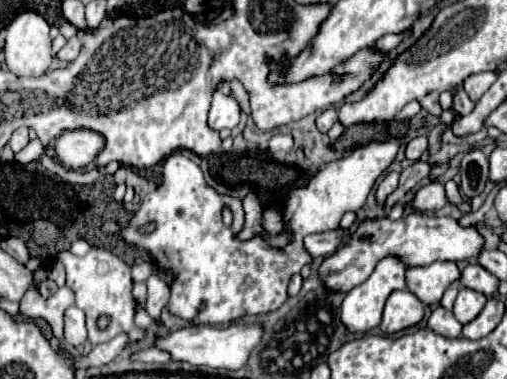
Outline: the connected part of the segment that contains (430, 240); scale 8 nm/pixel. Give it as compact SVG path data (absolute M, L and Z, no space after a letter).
M409 212L405 218L399 218L391 222L385 218L365 220L349 238L349 242L339 248L331 258L327 258L321 268L321 280L331 290L345 290L349 292L357 284L369 278L369 274L375 270L375 266L385 256L401 256L405 264L409 266L427 266L437 260L471 260L477 258L483 250L485 238L479 234L475 226L461 226L455 218L437 218L437 216L425 216L419 212Z

